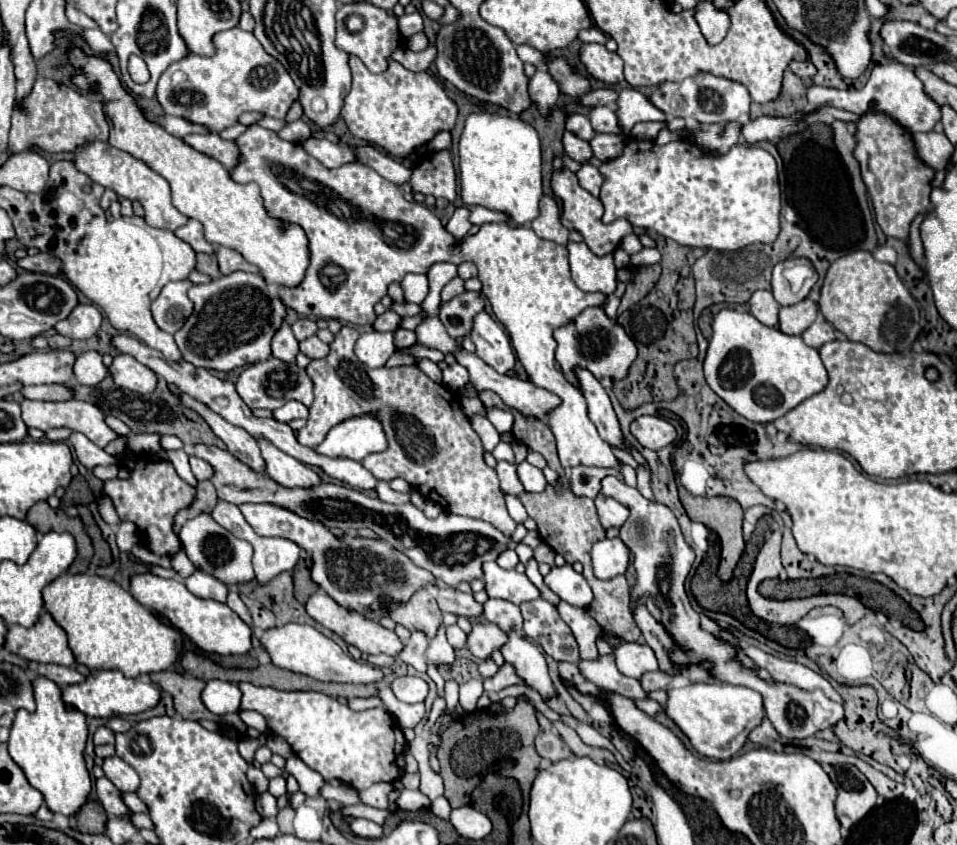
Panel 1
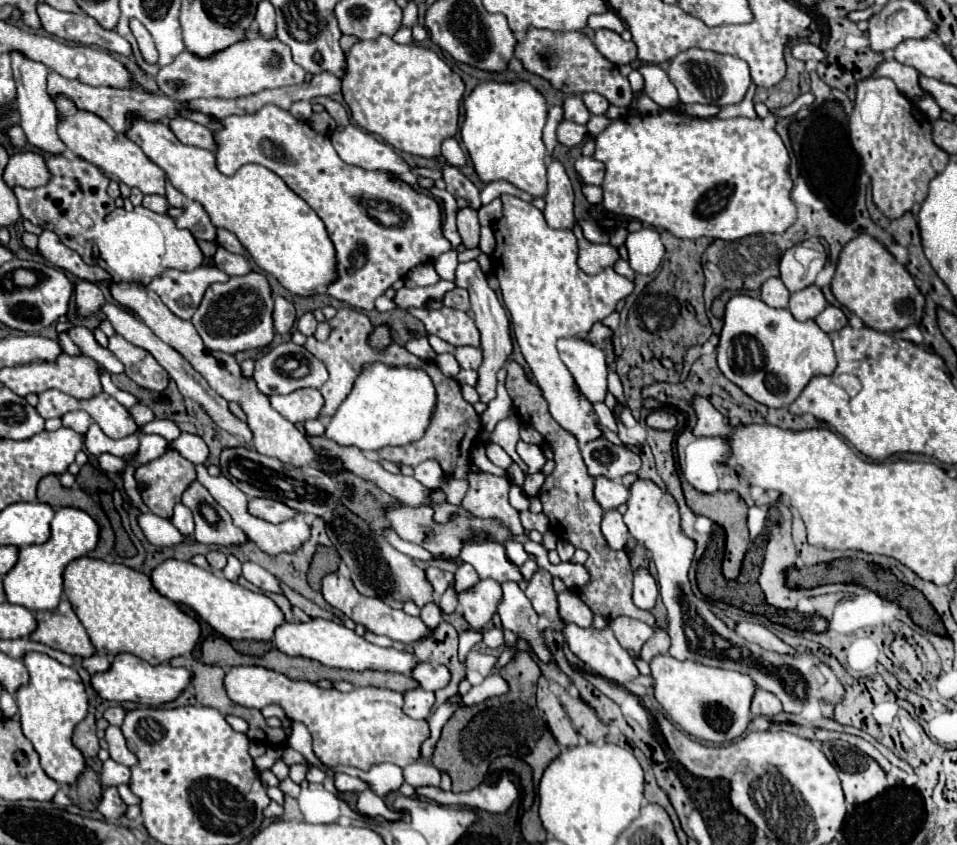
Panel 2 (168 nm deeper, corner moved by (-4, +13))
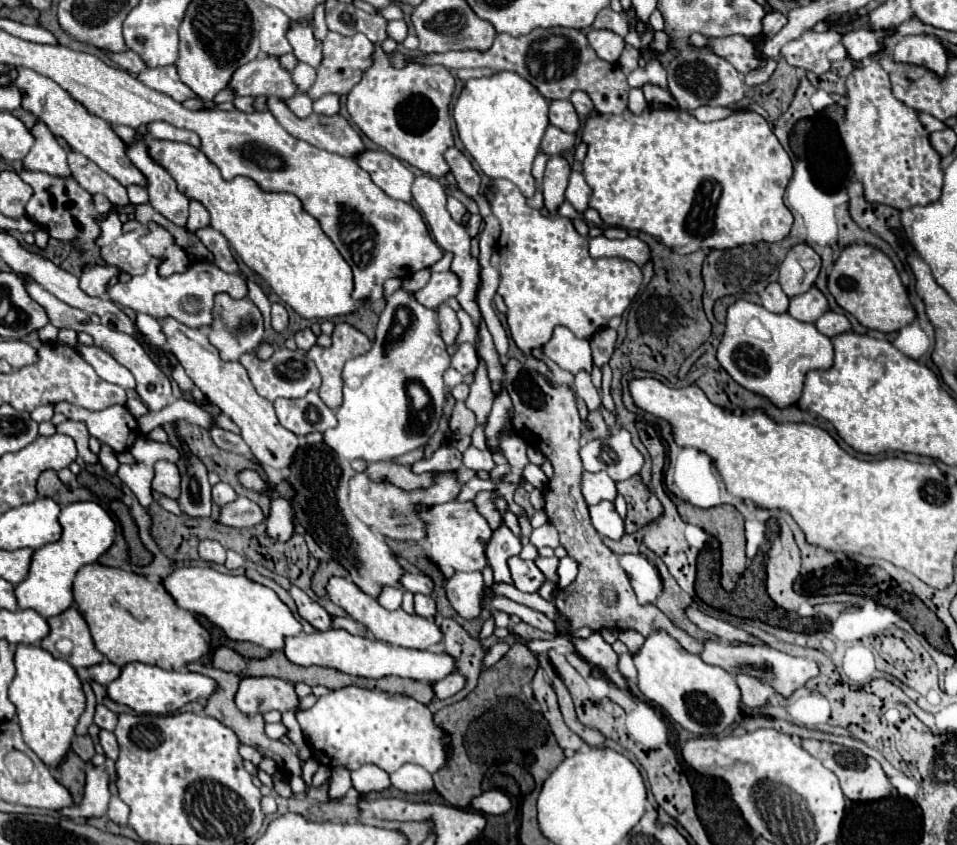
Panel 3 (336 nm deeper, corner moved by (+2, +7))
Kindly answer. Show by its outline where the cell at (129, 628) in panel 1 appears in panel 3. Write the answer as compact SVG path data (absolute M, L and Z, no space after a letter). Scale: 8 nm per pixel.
M92 563L92 565L82 567L82 571L78 571L78 575L74 579L74 601L90 625L94 645L98 647L98 651L110 663L118 663L120 667L124 667L132 661L138 661L138 663L158 665L162 669L180 669L200 657L204 657L210 651L208 629L202 627L190 611L178 607L176 599L164 589L164 585L160 581L152 583L142 575L130 573L124 569L106 567L100 563Z

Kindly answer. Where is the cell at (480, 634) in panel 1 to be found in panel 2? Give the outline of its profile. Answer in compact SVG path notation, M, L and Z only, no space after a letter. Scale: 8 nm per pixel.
M480 579L472 589L460 595L462 615L474 631L482 631L498 611L502 603L502 589L494 581Z

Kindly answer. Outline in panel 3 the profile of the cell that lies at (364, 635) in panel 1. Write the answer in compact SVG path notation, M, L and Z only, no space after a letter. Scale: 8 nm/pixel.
M332 577L330 583L326 585L326 591L328 591L330 599L336 605L340 605L352 619L358 619L358 621L366 623L376 639L382 639L382 641L386 641L390 645L398 645L398 647L410 647L410 649L432 649L434 645L438 645L442 641L442 631L434 621L424 619L416 613L408 615L404 609L388 611L374 597L370 597L362 589L358 589L358 585L352 583L350 579Z

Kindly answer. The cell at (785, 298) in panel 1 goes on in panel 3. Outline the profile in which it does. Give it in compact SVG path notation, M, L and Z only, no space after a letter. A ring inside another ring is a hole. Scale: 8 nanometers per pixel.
M806 243L796 245L788 251L786 259L780 265L780 285L788 297L796 297L812 287L814 279L818 277L818 271L820 271L820 257L816 255L816 251ZM810 257L816 261L816 267L806 273L800 261L810 259Z

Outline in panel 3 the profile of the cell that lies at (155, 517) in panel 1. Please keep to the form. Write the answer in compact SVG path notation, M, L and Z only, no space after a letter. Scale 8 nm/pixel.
M156 461L152 489L164 493L170 499L178 499L178 495L180 495L180 471L178 471L178 467L170 461Z

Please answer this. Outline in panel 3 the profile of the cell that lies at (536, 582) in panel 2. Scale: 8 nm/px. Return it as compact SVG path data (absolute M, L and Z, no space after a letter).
M514 555L514 557L508 559L508 567L510 567L510 575L512 575L512 581L514 581L514 587L518 587L520 591L534 593L544 583L544 575L534 565L534 561L524 561L524 559Z

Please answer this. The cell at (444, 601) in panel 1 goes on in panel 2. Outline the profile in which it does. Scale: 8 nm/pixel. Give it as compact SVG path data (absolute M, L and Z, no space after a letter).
M428 567L428 569L426 569L426 575L428 575L428 581L432 583L436 595L442 595L442 593L450 587L452 577L454 577L452 573L442 571L442 569L438 569L438 567Z

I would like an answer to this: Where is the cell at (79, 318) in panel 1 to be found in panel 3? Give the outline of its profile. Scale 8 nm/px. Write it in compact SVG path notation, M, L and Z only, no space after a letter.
M84 265L82 275L80 275L80 287L82 291L86 291L88 295L94 297L102 297L106 291L108 281L116 279L120 275L120 269L116 265Z

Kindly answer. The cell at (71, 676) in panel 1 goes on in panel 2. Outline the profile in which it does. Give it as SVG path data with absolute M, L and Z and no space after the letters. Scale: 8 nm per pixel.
M92 655L92 657L86 657L82 661L82 667L92 675L92 673L100 673L100 671L106 671L110 665L110 661L104 657L104 655Z

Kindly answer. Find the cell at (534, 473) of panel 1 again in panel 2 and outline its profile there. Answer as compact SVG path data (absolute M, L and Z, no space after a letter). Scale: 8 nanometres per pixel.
M518 441L518 447L516 447L520 459L528 465L528 473L536 473L544 467L546 463L546 457L542 453L542 449L538 445L532 445L532 443L524 443L524 441Z

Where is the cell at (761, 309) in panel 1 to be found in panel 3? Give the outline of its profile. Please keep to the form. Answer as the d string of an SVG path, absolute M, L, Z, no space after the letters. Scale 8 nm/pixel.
M770 283L770 285L766 287L766 291L760 295L760 299L762 299L762 305L764 305L768 311L772 311L772 313L786 313L786 311L788 311L790 299L788 299L788 295L782 291L780 283Z

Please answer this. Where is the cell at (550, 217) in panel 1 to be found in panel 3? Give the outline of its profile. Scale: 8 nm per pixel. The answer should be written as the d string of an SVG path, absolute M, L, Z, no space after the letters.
M556 155L554 159L548 159L546 163L542 191L544 191L544 205L552 215L556 213L558 205L564 201L564 191L568 187L570 171L572 167L562 155Z

